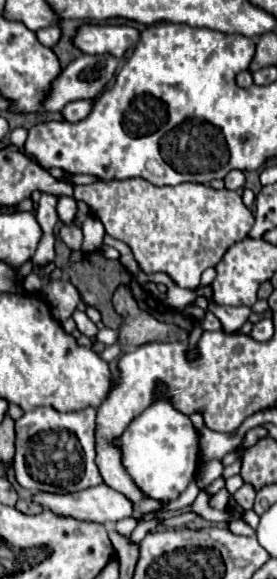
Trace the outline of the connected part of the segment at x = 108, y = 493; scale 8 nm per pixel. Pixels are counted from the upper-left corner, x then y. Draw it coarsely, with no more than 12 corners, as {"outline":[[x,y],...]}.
{"outline":[[108,484],[74,494],[34,494],[56,514],[100,524],[134,516]]}

